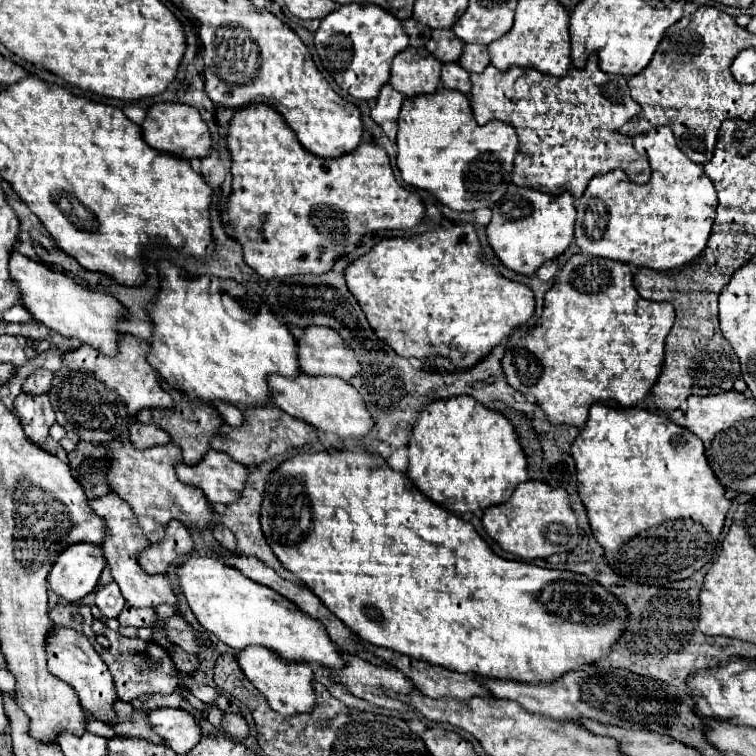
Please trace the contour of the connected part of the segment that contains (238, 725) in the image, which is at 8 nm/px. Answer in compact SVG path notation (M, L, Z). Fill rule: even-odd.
M225 713L225 717L223 717L223 729L233 739L247 739L249 737L249 725L247 725L247 721L241 715L235 715L235 713Z

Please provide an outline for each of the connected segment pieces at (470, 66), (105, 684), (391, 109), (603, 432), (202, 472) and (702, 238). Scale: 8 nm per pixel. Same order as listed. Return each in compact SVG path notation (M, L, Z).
M467 43L463 49L463 55L459 59L461 67L465 67L469 73L481 73L489 65L489 51L487 45Z
M57 627L53 629L49 637L49 647L47 647L47 657L49 657L49 671L69 683L81 701L81 707L91 719L97 721L115 721L115 703L117 703L117 691L113 685L113 677L107 669L107 665L101 661L99 653L93 649L93 645L87 641L87 637L75 629L67 627Z
M389 83L383 85L379 91L379 97L375 99L375 105L371 109L373 121L383 123L387 119L397 119L401 103L403 103L403 95L399 91L395 91Z
M601 401L595 403L589 411L589 419L585 423L585 427L581 429L579 437L575 439L573 447L571 447L571 455L575 459L577 465L577 483L579 483L579 493L581 499L587 507L587 515L589 515L589 523L591 523L591 531L597 539L597 543L605 549L605 557L609 561L609 565L613 567L615 573L629 577L635 583L643 583L643 585L659 585L659 587L667 587L671 581L679 581L679 579L687 579L691 577L695 571L699 571L705 563L709 563L715 553L717 553L717 543L719 543L719 535L723 529L723 521L725 515L731 507L731 499L725 497L725 487L721 485L721 481L717 479L717 475L713 473L707 457L705 457L705 447L703 441L691 433L689 429L675 425L671 419L651 413L647 409L639 409L639 407L619 407L615 401Z
M209 449L205 459L197 465L177 465L177 477L183 483L197 485L213 505L235 503L249 479L249 469L233 461L227 453Z
M655 127L647 133L633 137L635 149L647 157L651 163L651 179L647 183L633 183L621 169L613 169L607 173L595 175L585 193L581 195L581 201L577 199L577 223L575 223L575 243L581 247L583 253L589 253L593 257L607 257L617 259L623 263L639 265L639 267L651 267L657 271L667 271L681 267L689 261L693 261L707 245L707 239L711 235L711 227L715 223L715 209L719 205L717 191L713 181L705 175L703 165L693 163L683 151L677 147L675 135L669 127Z

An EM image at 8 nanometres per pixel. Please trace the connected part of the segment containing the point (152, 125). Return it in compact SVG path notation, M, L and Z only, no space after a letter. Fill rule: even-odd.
M155 103L149 109L141 129L143 129L143 139L147 139L147 143L161 153L169 153L183 159L203 159L203 157L209 157L213 151L213 139L211 139L209 127L203 121L201 113L191 105Z

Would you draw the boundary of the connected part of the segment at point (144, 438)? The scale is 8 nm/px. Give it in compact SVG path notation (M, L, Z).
M137 421L129 429L129 443L137 449L147 449L153 445L163 445L169 441L169 435L163 429L151 423L143 425Z

